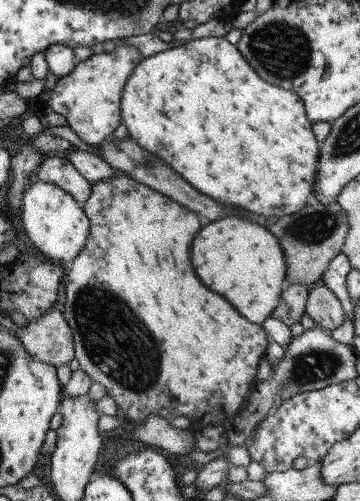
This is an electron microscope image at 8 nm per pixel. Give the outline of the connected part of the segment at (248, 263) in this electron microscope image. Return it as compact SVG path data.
M238 216L210 222L196 234L190 260L202 284L224 296L250 322L264 324L280 304L286 287L286 256L278 238L262 224Z

